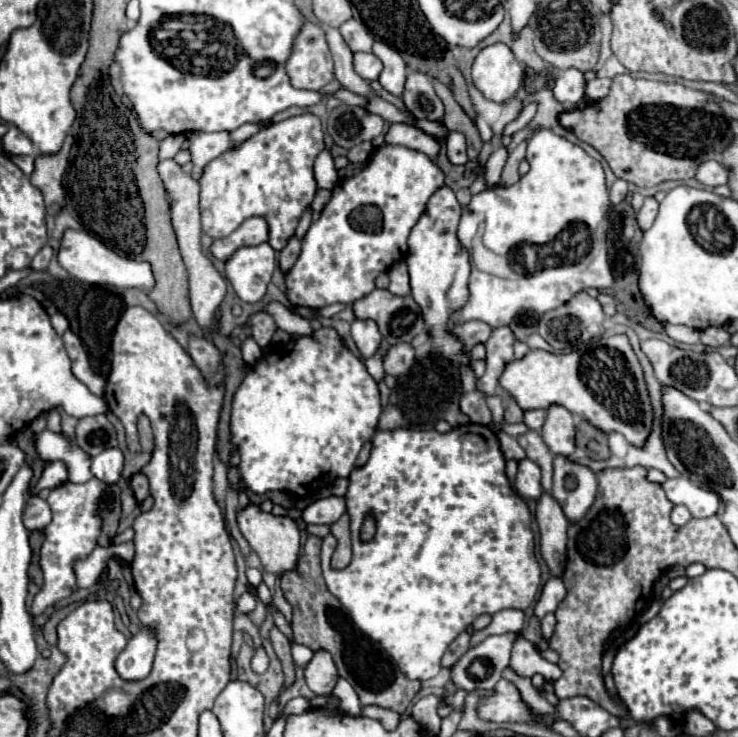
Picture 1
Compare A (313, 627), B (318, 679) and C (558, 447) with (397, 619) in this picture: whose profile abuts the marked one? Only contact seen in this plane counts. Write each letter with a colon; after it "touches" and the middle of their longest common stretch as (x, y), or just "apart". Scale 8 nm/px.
A: touches (354, 623)
B: apart
C: apart

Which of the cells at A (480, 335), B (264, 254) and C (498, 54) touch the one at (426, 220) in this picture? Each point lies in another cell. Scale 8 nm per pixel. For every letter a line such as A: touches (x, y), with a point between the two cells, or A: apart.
A: touches (458, 341)
B: apart
C: apart

